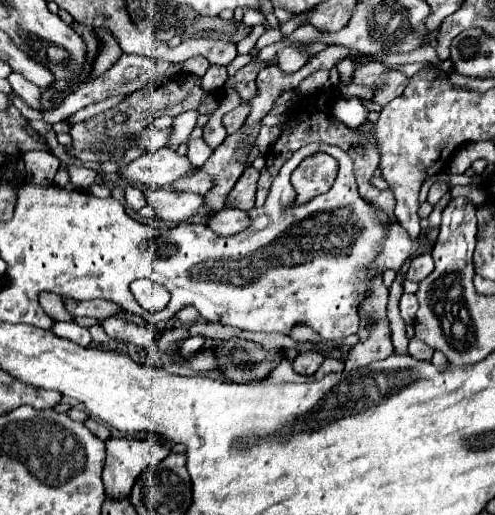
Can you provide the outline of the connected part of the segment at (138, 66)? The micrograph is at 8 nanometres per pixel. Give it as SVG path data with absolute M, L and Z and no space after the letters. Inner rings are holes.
M121 55L105 73L101 73L99 77L91 79L91 81L85 83L83 87L79 87L79 89L75 89L73 93L69 93L69 95L65 97L65 101L63 101L57 109L45 111L45 113L43 113L43 119L45 119L45 123L49 123L49 125L51 125L51 123L59 123L59 121L67 119L69 115L77 113L79 109L83 109L83 107L87 107L87 105L91 105L91 103L103 101L103 99L113 97L113 95L119 97L119 95L127 95L127 93L133 93L133 91L137 91L137 89L143 89L153 75L155 75L155 67L153 67L151 59L147 59L147 57L143 57L143 55Z

